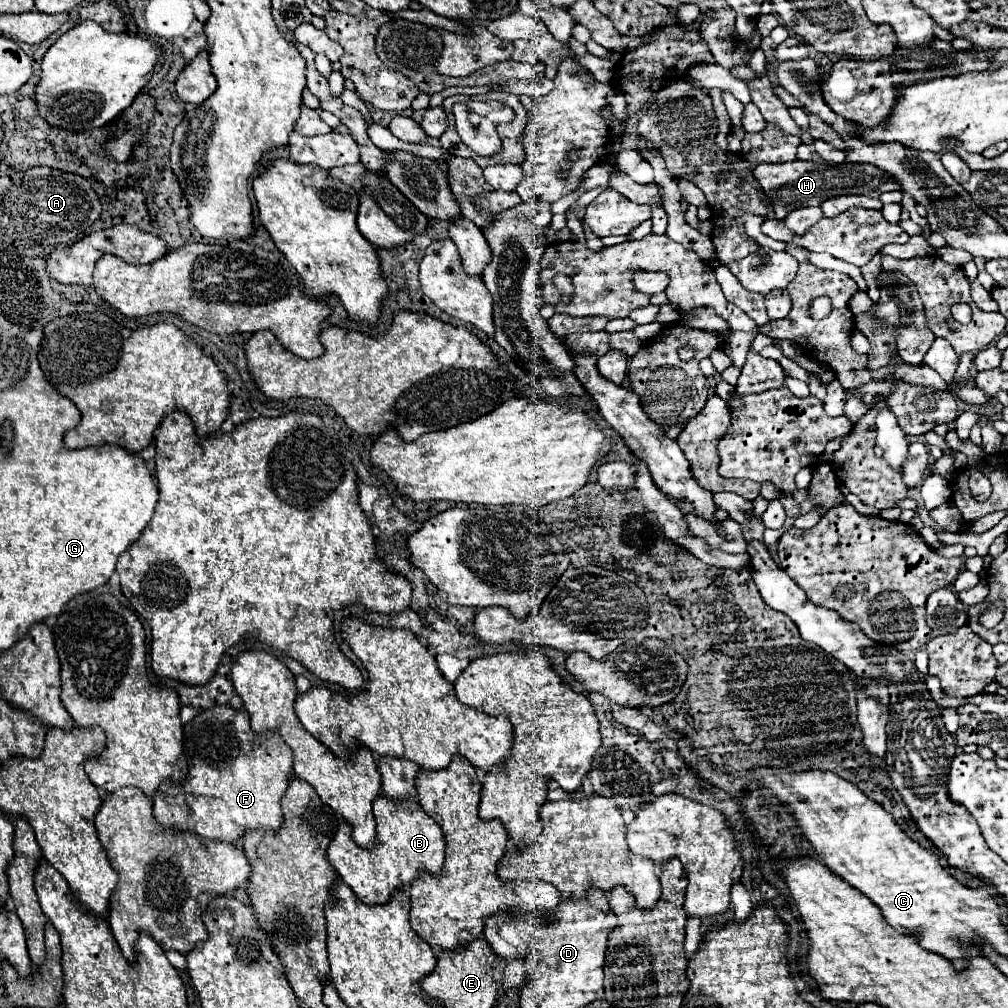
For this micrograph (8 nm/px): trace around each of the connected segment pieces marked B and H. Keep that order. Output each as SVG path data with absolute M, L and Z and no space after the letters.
M378 796L374 800L374 816L376 816L376 836L378 844L372 850L360 848L352 840L352 830L344 822L340 824L334 840L328 846L328 862L338 872L344 884L352 888L352 892L362 898L366 904L386 904L392 894L398 890L406 890L414 884L414 880L426 872L438 876L444 866L444 834L440 826L422 810L408 808L420 806L416 800L406 802L390 802L386 796Z
M784 162L784 164L758 164L754 168L754 178L762 186L766 198L770 200L770 206L774 210L774 216L778 220L786 218L792 210L798 210L802 206L820 206L824 200L834 198L838 194L866 194L878 198L886 190L898 190L898 184L884 174L882 170L870 166L870 164L832 164L832 162Z

